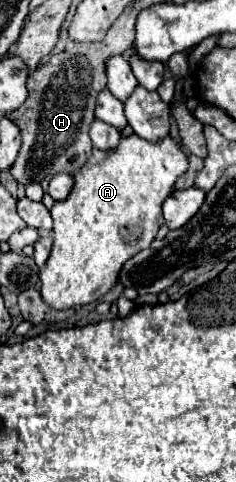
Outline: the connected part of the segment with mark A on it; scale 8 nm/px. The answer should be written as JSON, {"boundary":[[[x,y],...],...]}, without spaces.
{"boundary":[[[137,134],[121,138],[119,146],[111,152],[93,150],[83,170],[77,170],[75,186],[65,200],[55,201],[51,208],[53,219],[53,250],[41,270],[41,298],[55,310],[67,310],[79,304],[101,300],[117,282],[123,264],[137,252],[151,246],[159,226],[165,222],[161,204],[171,194],[175,180],[185,174],[187,156],[177,142],[167,136],[163,142],[143,142]]]}

